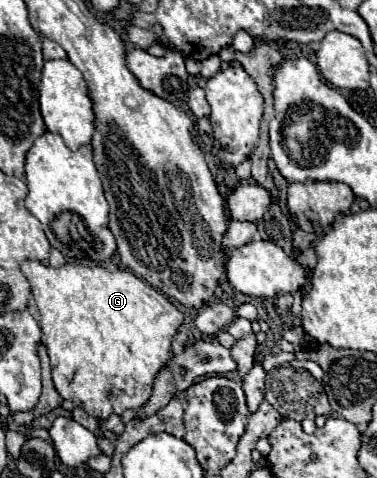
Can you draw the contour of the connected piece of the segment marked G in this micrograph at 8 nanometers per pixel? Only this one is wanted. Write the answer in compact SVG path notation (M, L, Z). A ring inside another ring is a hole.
M26 260L22 264L22 272L24 272L24 276L28 278L28 282L32 286L32 296L36 300L38 310L40 310L40 316L42 316L40 318L40 328L44 332L42 334L42 342L48 348L48 356L52 368L51 376L58 394L62 398L66 398L66 400L72 400L76 406L84 408L90 416L94 416L98 420L106 420L112 414L121 416L122 412L126 412L126 410L136 410L136 408L144 406L146 400L152 394L152 386L154 386L156 374L168 364L168 360L172 356L170 346L172 346L174 334L178 332L178 328L184 322L184 314L166 296L162 296L160 292L156 292L150 284L146 284L144 280L140 280L138 276L134 276L128 270L108 270L104 266L84 266L84 264L64 264L60 268L50 268L50 266L44 266L42 262L30 262L30 260Z

